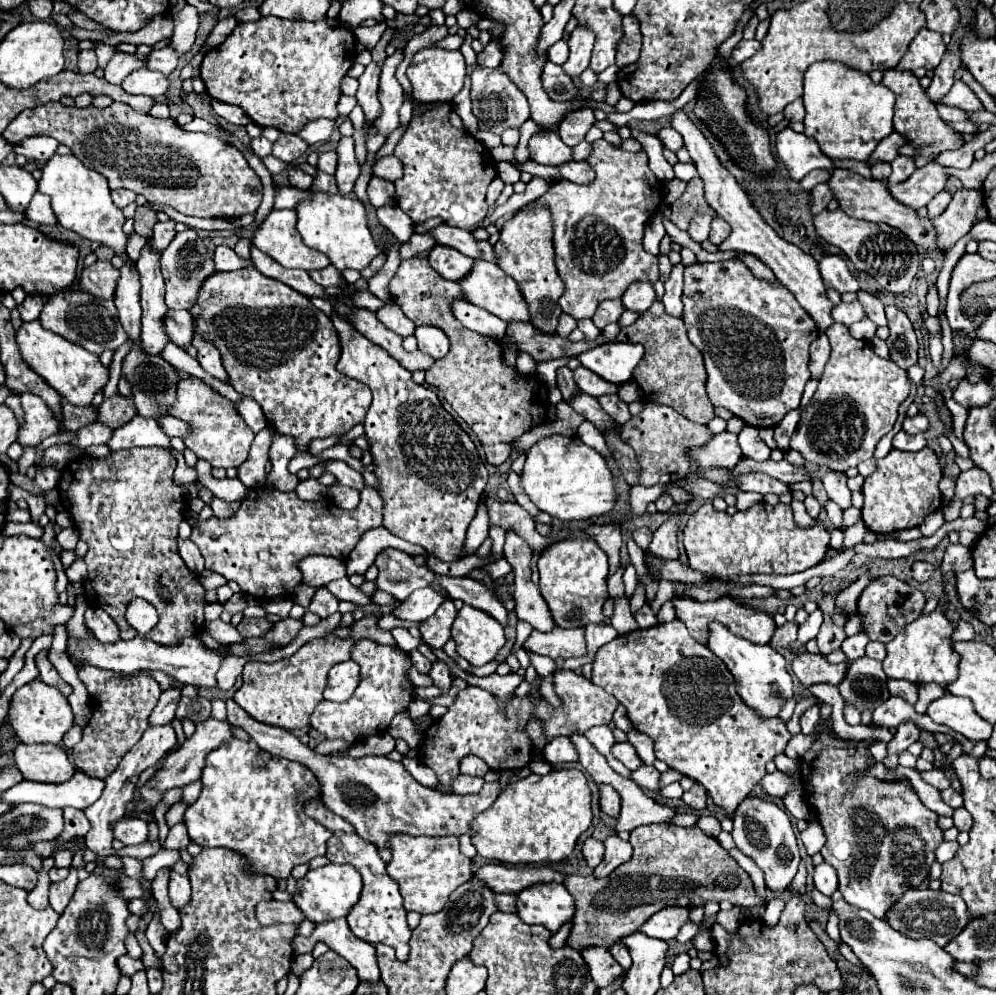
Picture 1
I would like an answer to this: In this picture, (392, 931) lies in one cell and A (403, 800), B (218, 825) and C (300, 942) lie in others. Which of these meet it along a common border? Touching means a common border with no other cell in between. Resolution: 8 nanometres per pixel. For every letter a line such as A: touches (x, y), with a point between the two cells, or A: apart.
A: touches (349, 823)
B: touches (318, 822)
C: touches (354, 935)

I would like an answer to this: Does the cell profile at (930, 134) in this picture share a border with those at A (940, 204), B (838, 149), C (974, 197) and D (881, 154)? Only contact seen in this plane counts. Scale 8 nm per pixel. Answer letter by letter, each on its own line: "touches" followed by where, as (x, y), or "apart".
A: apart
B: touches (894, 103)
C: apart
D: touches (901, 135)

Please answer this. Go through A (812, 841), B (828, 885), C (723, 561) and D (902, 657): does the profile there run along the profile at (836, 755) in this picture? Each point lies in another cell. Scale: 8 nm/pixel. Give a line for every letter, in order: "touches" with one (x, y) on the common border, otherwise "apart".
A: touches (822, 828)
B: touches (835, 871)
C: apart
D: apart

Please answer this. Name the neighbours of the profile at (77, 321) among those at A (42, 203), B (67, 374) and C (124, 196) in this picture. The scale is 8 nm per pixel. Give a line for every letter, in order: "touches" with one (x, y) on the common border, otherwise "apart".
A: apart
B: touches (67, 339)
C: apart

